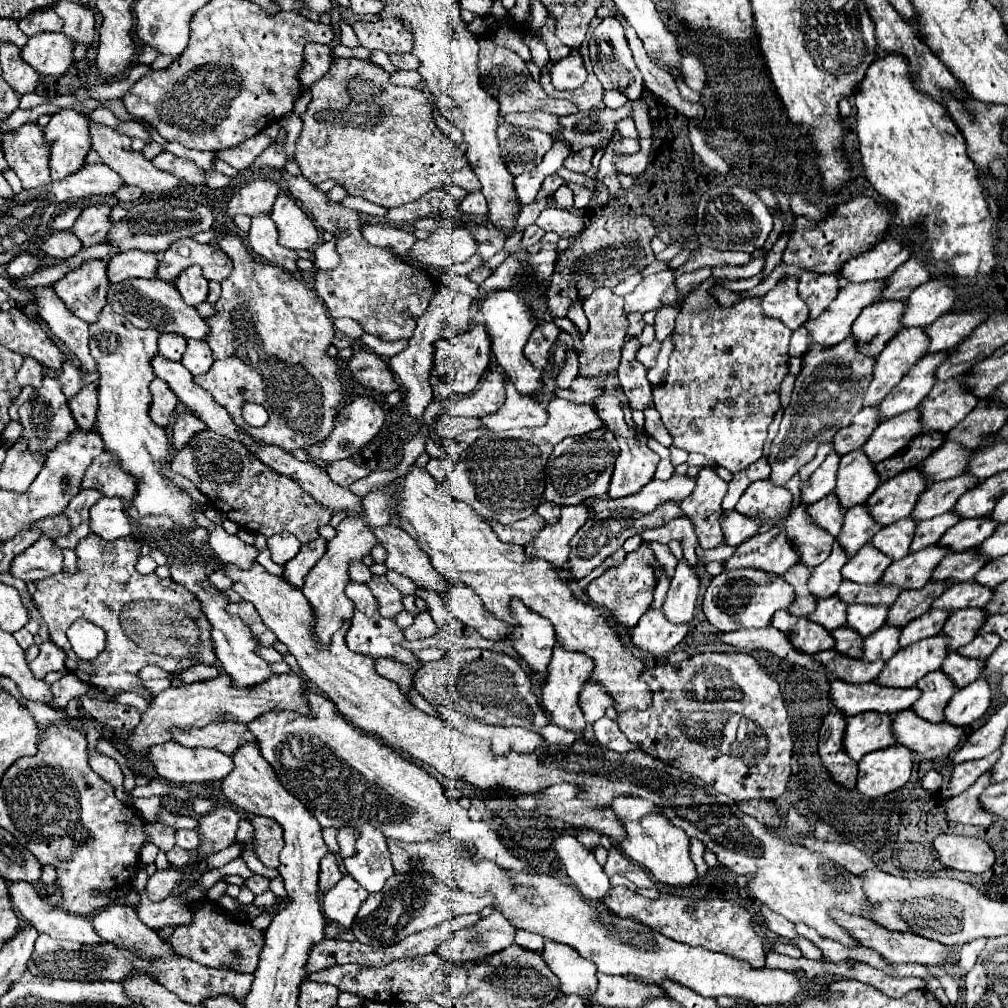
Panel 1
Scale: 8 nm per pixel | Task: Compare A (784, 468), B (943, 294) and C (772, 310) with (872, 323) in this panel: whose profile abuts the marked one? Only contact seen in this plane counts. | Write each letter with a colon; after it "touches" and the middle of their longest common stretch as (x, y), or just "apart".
A: touches (860, 347)
B: touches (903, 313)
C: apart

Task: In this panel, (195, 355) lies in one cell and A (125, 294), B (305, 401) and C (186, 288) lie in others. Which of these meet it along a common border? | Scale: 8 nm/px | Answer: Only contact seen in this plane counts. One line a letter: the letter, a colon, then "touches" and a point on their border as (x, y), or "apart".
A: touches (196, 338)
B: touches (212, 359)
C: apart

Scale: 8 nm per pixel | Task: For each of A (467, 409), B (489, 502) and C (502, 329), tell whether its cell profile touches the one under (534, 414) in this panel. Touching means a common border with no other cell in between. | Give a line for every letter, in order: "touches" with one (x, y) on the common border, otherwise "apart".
A: touches (505, 397)
B: touches (527, 427)
C: touches (517, 389)

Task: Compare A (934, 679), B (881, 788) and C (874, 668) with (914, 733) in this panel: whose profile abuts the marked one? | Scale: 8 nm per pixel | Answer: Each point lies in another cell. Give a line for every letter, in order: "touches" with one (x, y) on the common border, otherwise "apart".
A: touches (925, 718)
B: touches (910, 749)
C: apart

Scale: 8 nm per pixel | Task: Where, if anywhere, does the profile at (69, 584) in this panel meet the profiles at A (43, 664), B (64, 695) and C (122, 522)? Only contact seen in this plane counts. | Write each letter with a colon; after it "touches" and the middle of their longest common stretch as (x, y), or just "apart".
A: touches (62, 649)
B: touches (78, 678)
C: touches (109, 540)

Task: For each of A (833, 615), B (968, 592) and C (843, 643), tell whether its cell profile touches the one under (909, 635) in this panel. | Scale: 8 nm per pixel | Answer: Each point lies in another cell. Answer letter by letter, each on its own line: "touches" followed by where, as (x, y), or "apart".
A: apart
B: touches (941, 609)
C: apart

